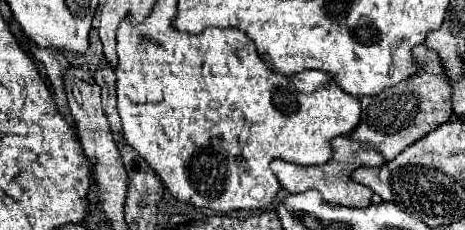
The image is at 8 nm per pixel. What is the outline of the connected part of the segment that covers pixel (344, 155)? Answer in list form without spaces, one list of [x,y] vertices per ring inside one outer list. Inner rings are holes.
[[[343,137],[343,145],[335,147],[333,145],[333,157],[323,163],[323,165],[295,165],[283,159],[273,159],[273,173],[279,179],[279,185],[287,191],[287,193],[301,193],[307,189],[315,189],[321,193],[323,201],[335,203],[335,205],[343,205],[343,207],[365,207],[371,201],[371,191],[369,187],[351,181],[351,173],[361,167],[361,165],[383,165],[385,159],[369,145],[361,145],[361,143],[353,143],[347,137]]]

